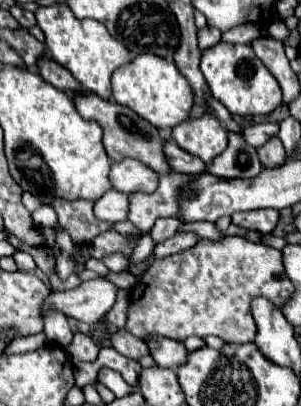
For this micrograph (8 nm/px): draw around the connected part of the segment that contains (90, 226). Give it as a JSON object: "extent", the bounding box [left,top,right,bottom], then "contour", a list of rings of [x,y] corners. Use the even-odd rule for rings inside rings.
{"extent":[50,198,112,244],"contour":[[[56,198],[50,206],[58,216],[54,228],[68,232],[74,244],[90,244],[98,234],[112,230],[112,222],[94,216],[94,202],[60,202],[60,198]]]}

